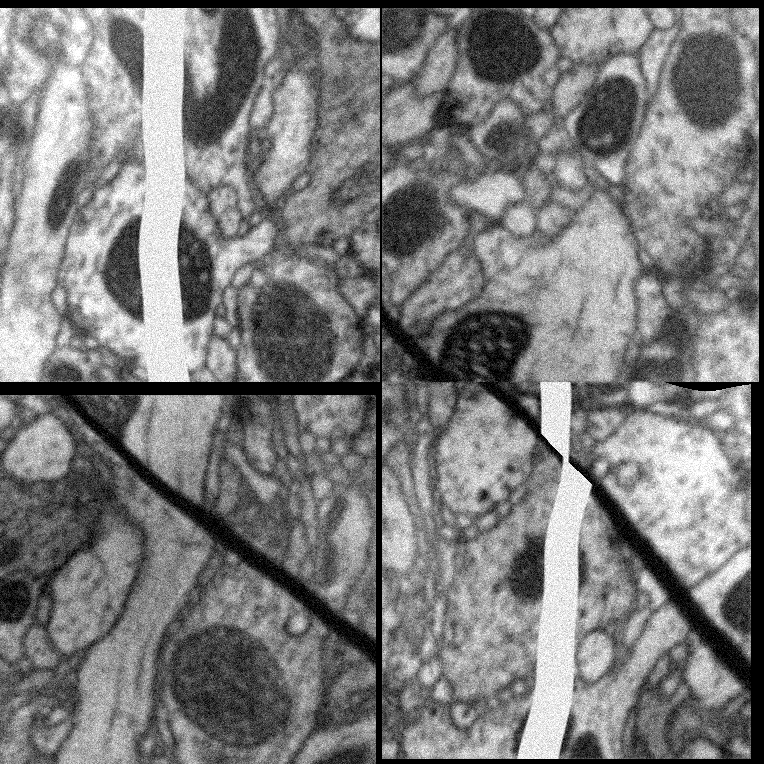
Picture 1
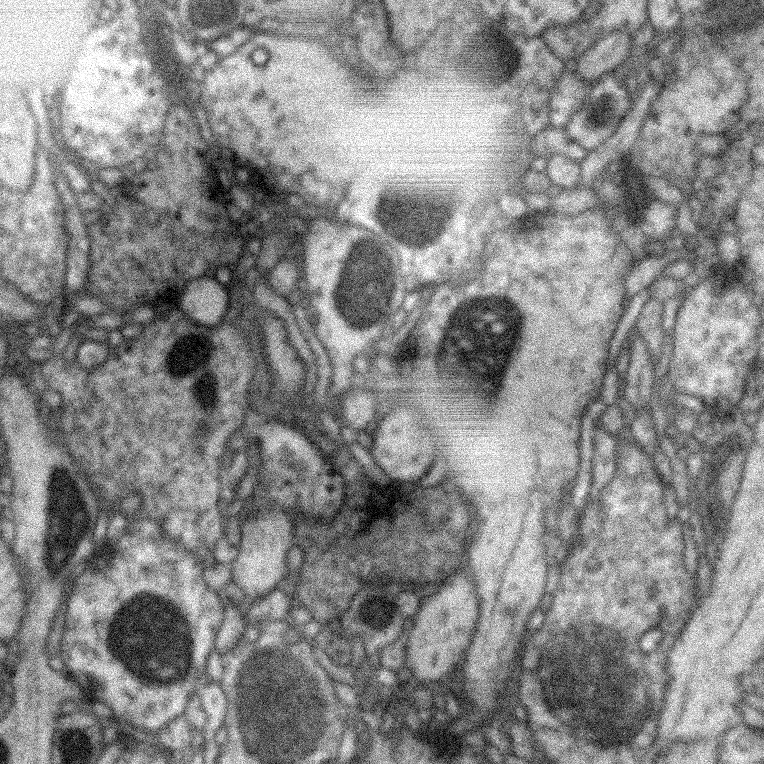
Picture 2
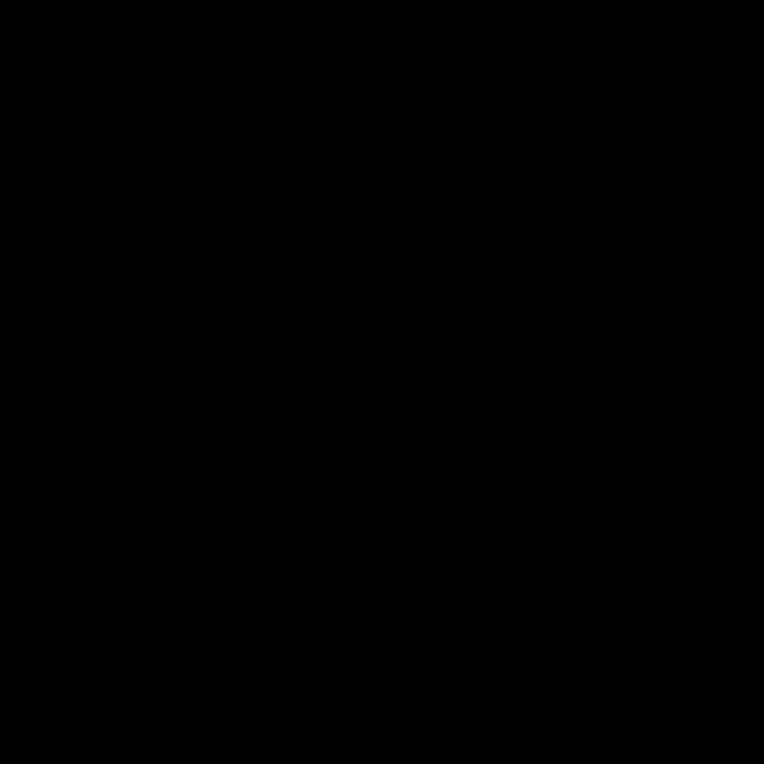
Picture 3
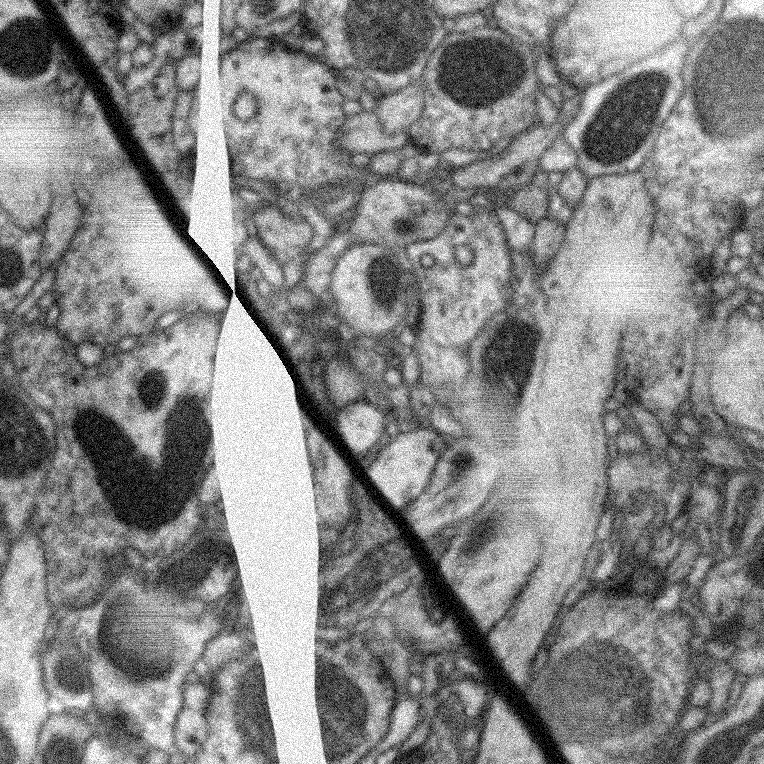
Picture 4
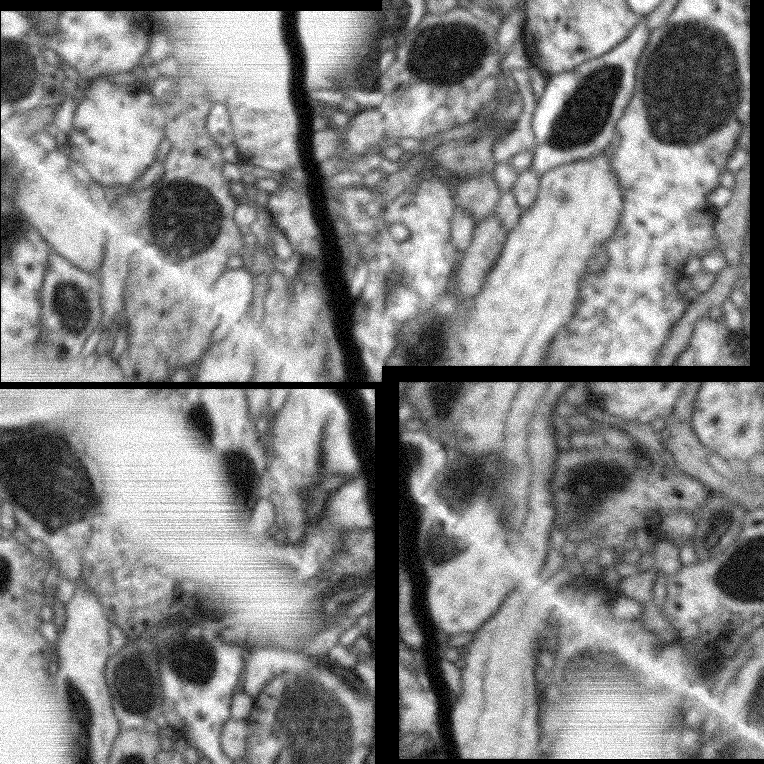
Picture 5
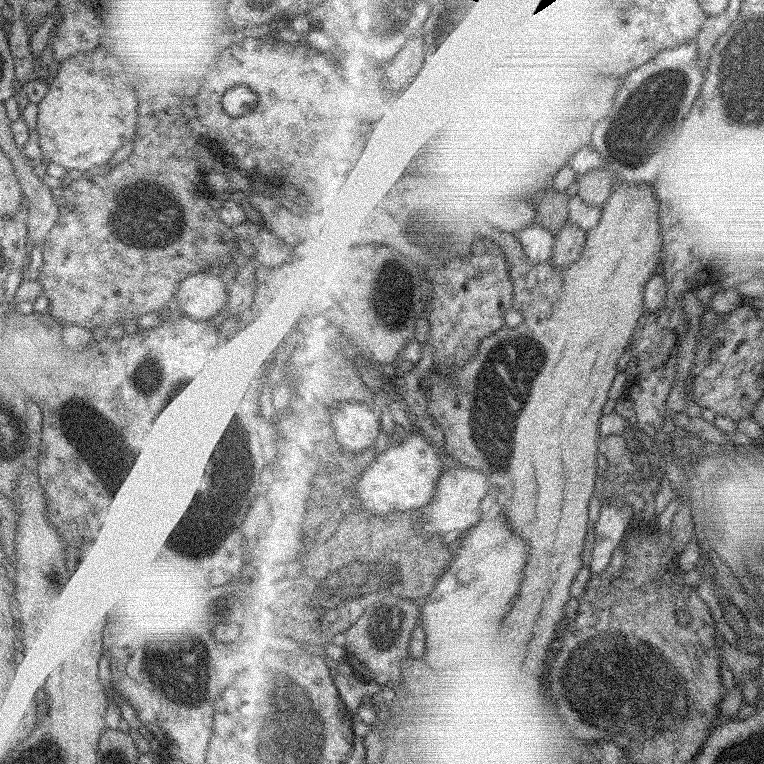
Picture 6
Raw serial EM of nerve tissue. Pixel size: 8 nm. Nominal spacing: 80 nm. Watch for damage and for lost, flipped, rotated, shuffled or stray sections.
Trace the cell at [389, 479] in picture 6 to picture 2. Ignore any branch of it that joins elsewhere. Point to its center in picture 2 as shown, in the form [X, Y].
[404, 448]

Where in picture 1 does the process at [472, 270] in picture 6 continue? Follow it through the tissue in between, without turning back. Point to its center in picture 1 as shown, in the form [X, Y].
[456, 283]

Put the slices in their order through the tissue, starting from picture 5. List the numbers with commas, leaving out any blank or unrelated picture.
5, 4, 6, 1, 2

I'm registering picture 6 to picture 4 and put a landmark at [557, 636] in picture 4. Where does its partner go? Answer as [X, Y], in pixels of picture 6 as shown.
[570, 632]

